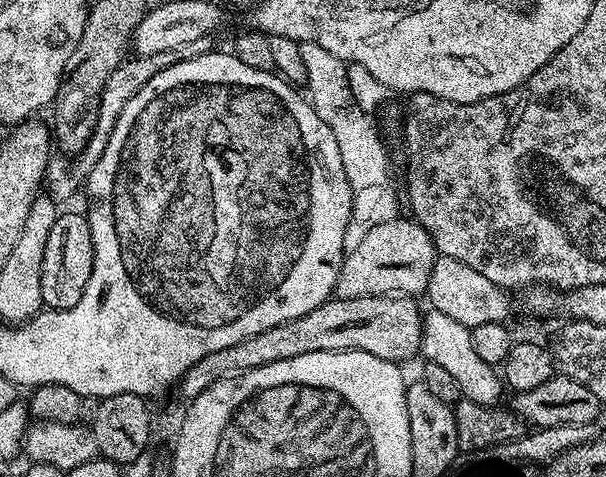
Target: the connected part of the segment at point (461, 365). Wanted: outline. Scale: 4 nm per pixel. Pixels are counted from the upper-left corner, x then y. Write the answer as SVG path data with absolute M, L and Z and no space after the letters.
M431 309L429 313L422 319L421 357L427 362L435 362L446 368L452 380L460 386L462 398L485 406L499 405L503 400L498 389L503 389L503 379L499 371L480 360L476 348L472 348L471 327L452 320L452 316L444 316L444 312L439 310Z

